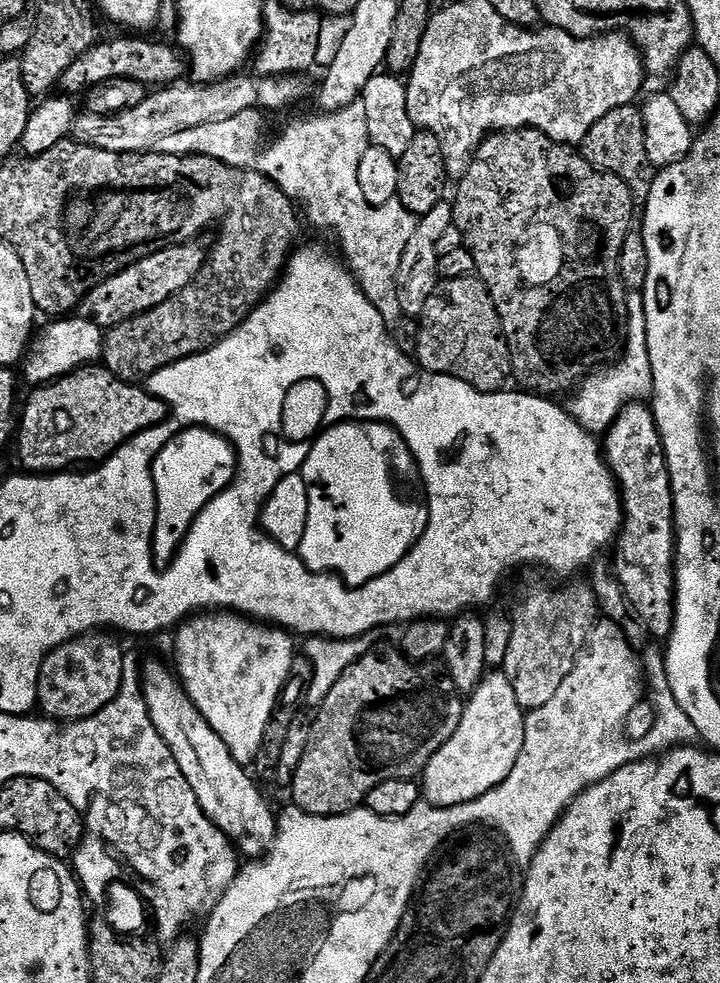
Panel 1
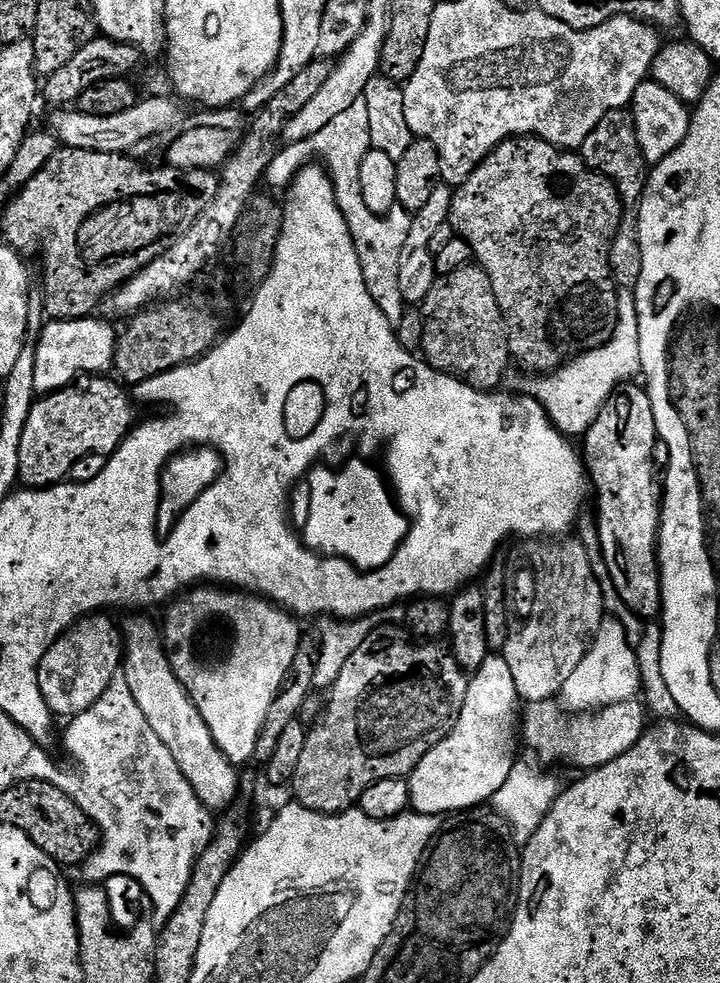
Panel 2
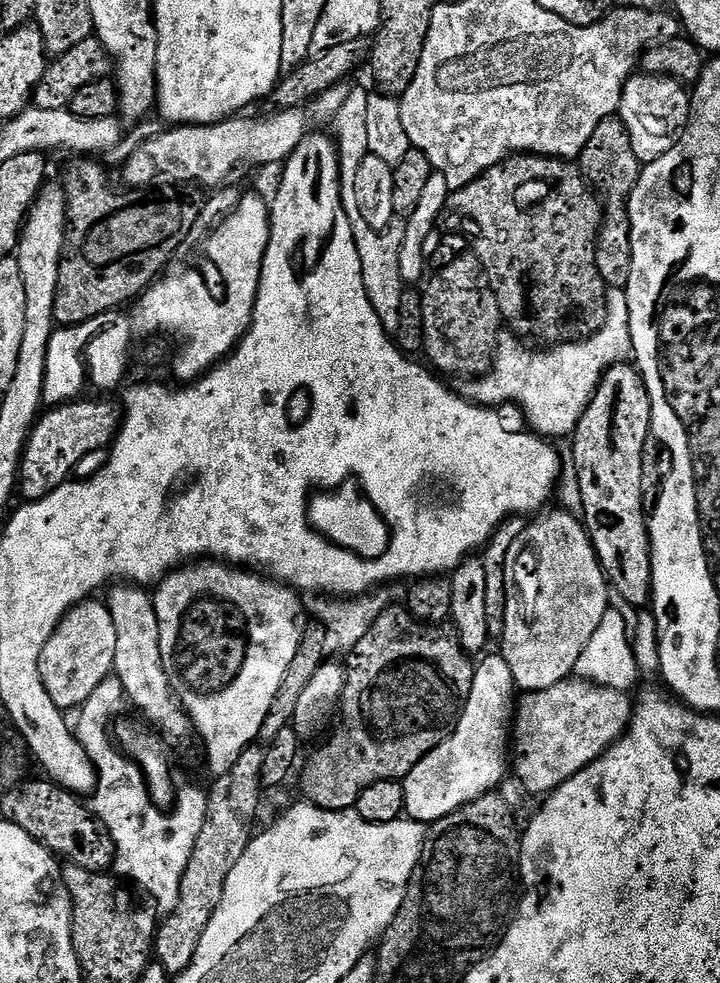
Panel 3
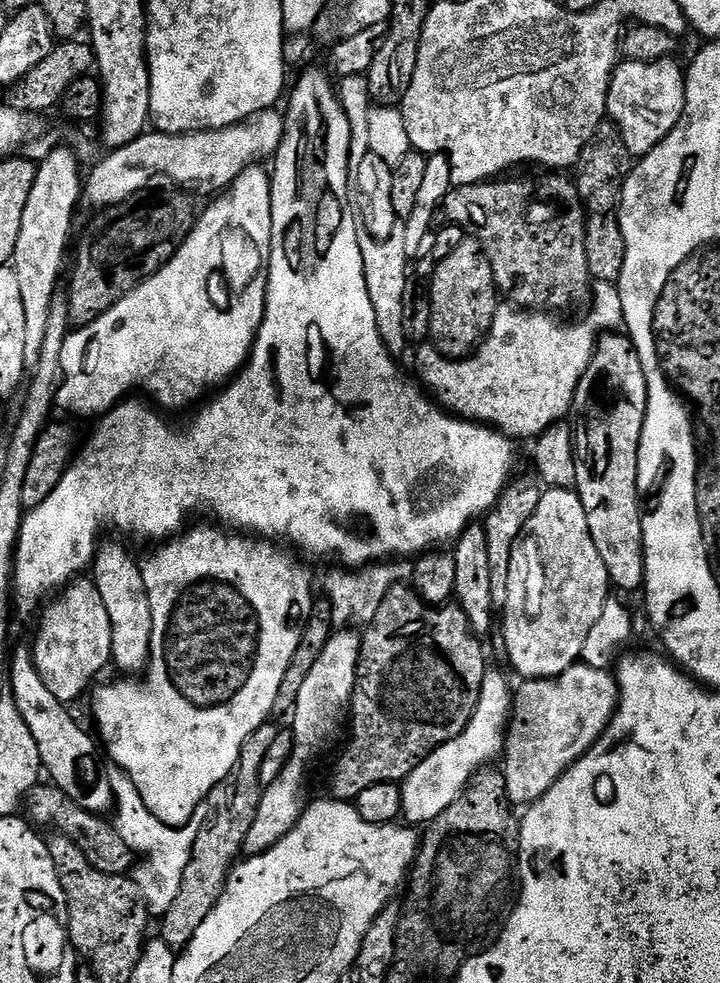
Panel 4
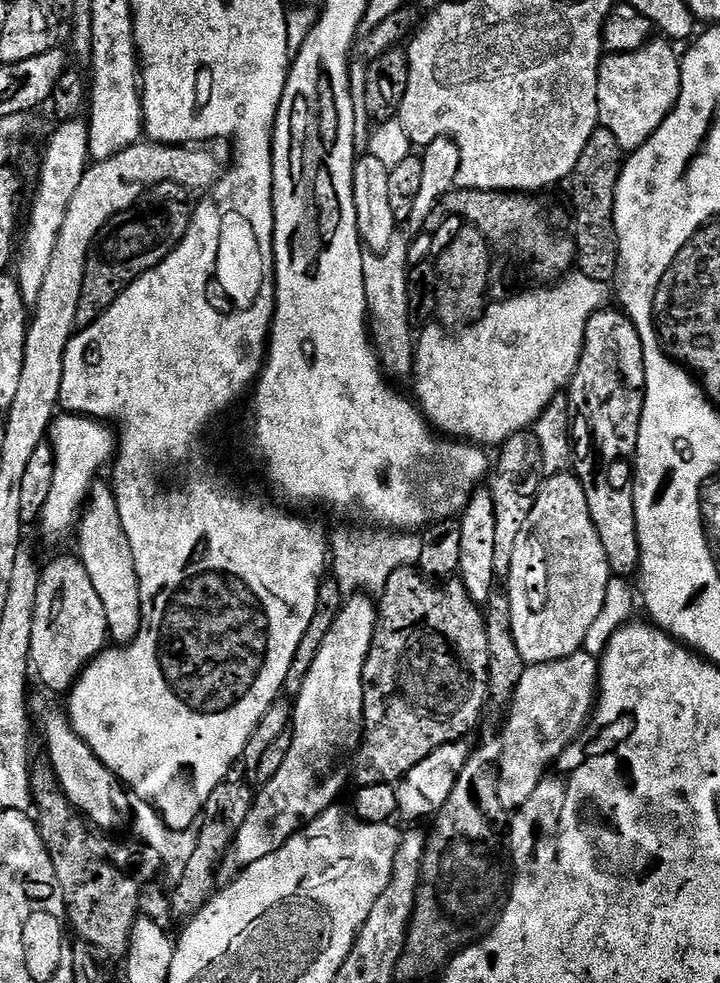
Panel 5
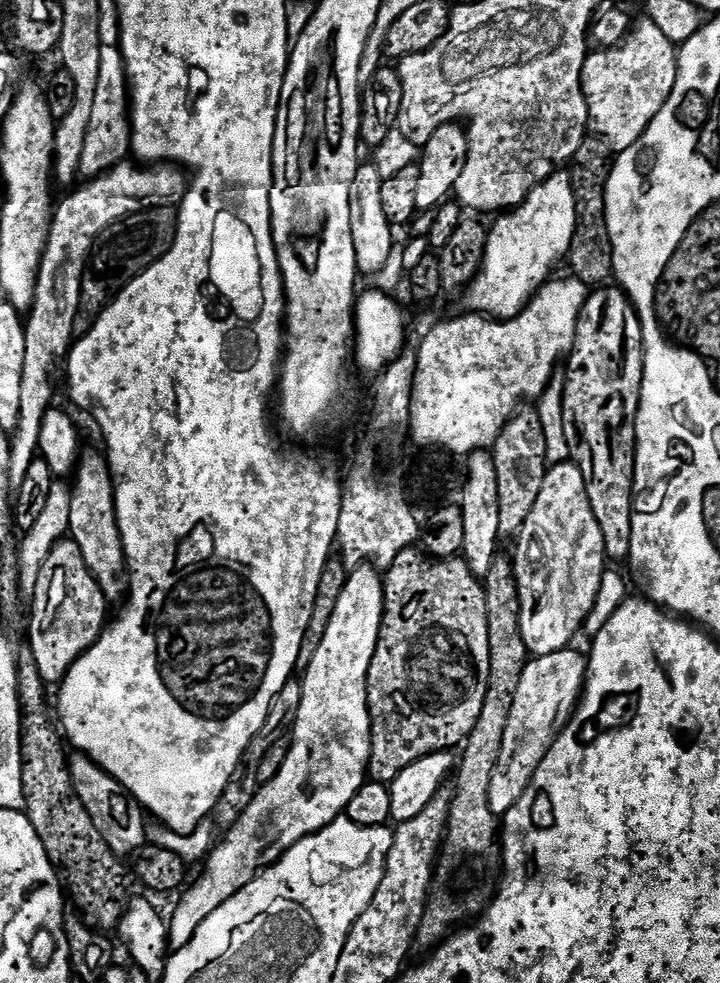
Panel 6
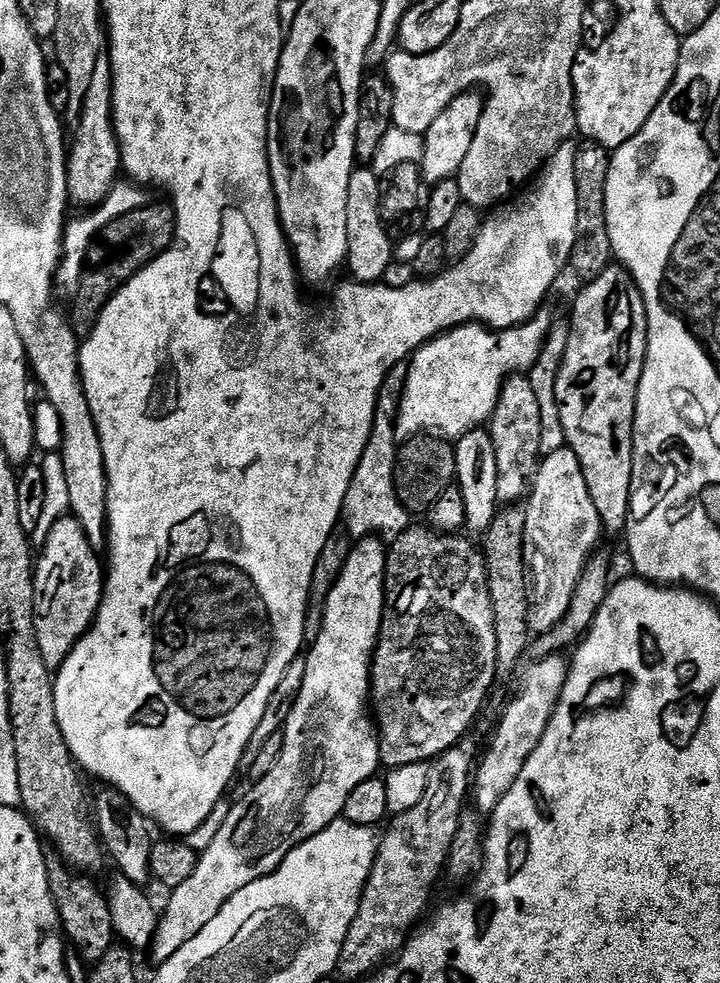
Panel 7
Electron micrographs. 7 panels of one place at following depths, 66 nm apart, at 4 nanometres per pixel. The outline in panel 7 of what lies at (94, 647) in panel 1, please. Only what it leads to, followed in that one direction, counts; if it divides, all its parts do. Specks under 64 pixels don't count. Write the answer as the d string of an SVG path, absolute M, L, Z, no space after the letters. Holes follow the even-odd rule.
M69 514L63 516L50 530L46 542L39 549L38 559L34 564L36 578L36 617L34 618L34 630L38 634L38 650L42 650L42 662L53 670L58 670L62 662L74 650L74 646L92 627L96 621L96 615L100 609L100 603L104 597L104 581L106 568L98 557L97 549L86 538L86 530L76 521L75 516Z

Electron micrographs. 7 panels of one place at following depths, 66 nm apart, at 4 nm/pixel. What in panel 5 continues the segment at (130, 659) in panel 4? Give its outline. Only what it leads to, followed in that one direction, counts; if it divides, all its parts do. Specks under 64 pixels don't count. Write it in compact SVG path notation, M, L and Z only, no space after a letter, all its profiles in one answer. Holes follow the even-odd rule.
M111 483L93 484L77 529L78 558L94 582L94 591L106 609L109 637L117 645L129 643L138 634L142 616L142 594L138 582L138 566L134 562L134 550L130 550L130 538L122 526L122 514L118 514L118 502Z

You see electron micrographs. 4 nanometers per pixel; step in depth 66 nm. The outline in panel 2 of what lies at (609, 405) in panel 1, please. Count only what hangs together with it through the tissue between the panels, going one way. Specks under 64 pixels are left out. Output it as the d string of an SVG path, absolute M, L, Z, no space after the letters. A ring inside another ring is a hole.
M621 288L618 292L618 322L611 338L601 348L581 352L567 364L560 365L555 372L544 374L530 389L531 395L544 407L552 425L563 436L582 438L598 418L604 403L621 384L641 375L640 338L638 336L638 306L636 293L631 288Z

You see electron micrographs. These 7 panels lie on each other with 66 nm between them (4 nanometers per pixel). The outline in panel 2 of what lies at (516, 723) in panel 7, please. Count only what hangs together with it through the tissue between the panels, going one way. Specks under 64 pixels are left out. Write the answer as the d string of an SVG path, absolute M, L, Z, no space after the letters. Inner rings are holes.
M637 698L610 704L597 712L569 714L556 700L534 702L522 712L522 740L536 751L536 756L546 763L555 760L573 760L580 770L600 768L614 762L644 737L650 724L650 713L643 699Z

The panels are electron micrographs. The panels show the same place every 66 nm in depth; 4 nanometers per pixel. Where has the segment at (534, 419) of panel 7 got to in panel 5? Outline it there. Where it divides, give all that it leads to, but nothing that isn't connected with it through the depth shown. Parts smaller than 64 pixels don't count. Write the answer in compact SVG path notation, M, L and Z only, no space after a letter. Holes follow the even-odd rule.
M531 431L514 434L499 452L500 457L497 460L495 457L494 471L490 476L490 491L494 498L494 570L497 577L504 578L514 562L514 542L518 542L518 533L522 531L526 518L530 518L530 510L534 510L545 474L542 450L538 438Z

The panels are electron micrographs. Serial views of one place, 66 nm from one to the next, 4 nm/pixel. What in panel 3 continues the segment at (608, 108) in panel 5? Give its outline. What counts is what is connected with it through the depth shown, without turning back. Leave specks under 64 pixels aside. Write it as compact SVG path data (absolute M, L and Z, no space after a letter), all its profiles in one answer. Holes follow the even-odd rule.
M633 74L628 79L622 90L618 115L626 130L630 130L630 146L634 146L634 154L638 154L641 165L662 158L662 154L674 146L677 136L688 125L691 109L689 89L671 76Z

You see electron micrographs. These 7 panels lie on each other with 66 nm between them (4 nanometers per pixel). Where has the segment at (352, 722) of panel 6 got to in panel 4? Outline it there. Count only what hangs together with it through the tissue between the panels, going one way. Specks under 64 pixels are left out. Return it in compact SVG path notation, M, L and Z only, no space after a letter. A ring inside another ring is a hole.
M356 630L333 631L330 642L326 642L326 650L322 650L322 658L314 662L314 670L310 670L302 690L298 690L298 702L290 713L290 727L296 745L282 774L278 774L275 782L261 791L258 814L254 814L254 826L250 826L250 834L246 834L244 843L244 852L248 856L257 856L260 852L265 852L300 823L310 800L308 763L339 734L343 724L345 727L346 717L350 712L360 661L361 639L361 633Z

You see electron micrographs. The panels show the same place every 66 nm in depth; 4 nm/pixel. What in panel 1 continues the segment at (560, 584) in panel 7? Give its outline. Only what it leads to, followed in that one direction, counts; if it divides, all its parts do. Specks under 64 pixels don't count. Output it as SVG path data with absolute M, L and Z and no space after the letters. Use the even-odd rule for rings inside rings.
M587 583L576 584L573 588L540 588L532 592L520 604L516 616L511 617L512 633L510 634L510 651L506 654L503 671L510 678L510 686L514 686L514 698L518 698L521 708L531 710L546 706L554 694L558 694L558 686L566 682L566 674L574 670L576 660L584 651L588 637L598 623L598 605L596 596Z

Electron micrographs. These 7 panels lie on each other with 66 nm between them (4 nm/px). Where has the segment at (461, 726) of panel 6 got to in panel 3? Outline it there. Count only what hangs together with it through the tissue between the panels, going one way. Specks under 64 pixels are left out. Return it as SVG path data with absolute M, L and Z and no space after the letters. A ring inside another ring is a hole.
M404 606L390 607L385 610L374 622L374 626L371 626L367 631L366 636L358 642L356 648L347 653L344 693L340 696L338 709L338 720L341 720L344 725L341 726L337 736L330 737L328 744L322 745L309 758L304 773L302 773L303 768L299 773L299 776L301 775L300 788L304 791L303 799L309 804L317 804L319 808L325 808L331 812L346 812L355 809L356 800L362 794L362 790L366 790L366 786L374 786L374 782L386 782L387 780L403 781L404 777L410 774L410 770L414 770L414 766L418 762L422 762L422 758L426 758L426 754L434 751L450 733L456 730L456 723L459 722L462 710L470 698L470 686L474 682L475 673L473 657L465 652L464 647L460 645L454 627L444 624L425 624L412 617L412 613Z

